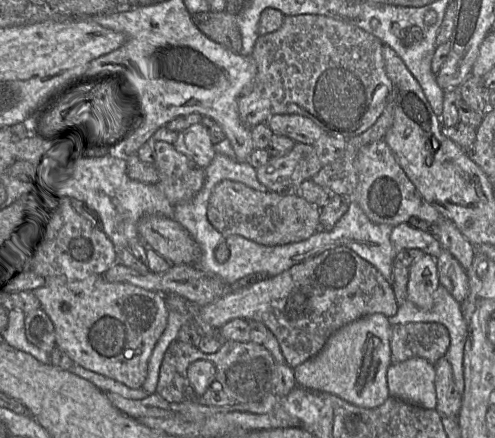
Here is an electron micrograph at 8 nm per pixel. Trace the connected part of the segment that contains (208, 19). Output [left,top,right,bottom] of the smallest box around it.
[191,12,242,54]

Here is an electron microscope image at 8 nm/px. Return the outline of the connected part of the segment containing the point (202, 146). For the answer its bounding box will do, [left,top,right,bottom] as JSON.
[173,123,216,168]

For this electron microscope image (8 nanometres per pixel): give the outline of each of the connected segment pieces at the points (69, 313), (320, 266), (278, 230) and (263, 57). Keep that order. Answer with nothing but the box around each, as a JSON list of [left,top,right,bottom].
[[32,274,168,389],[198,247,398,368],[207,180,320,246],[238,15,393,140]]

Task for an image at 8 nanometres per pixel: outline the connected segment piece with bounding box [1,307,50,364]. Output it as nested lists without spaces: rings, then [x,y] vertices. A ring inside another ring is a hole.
[[[11,307],[8,313],[7,327],[2,332],[1,336],[12,347],[32,355],[44,364],[50,363],[49,354],[40,350],[27,340],[24,318],[25,313],[21,309]]]

